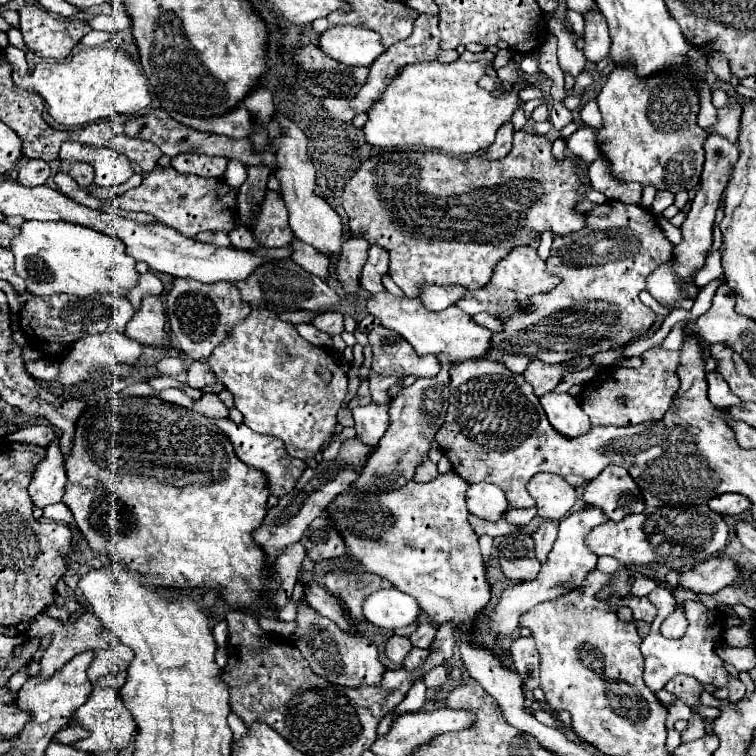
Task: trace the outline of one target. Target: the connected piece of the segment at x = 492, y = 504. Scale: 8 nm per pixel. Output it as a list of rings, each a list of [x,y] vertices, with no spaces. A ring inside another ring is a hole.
[[[479,482],[479,484],[471,484],[467,490],[467,508],[471,514],[495,522],[505,516],[509,506],[501,488],[489,482]]]

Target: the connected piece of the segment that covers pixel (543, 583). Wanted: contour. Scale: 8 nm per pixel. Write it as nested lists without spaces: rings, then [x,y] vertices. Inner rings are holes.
[[[589,506],[589,508],[583,508],[571,516],[567,516],[561,524],[559,524],[559,536],[553,544],[553,550],[549,552],[549,558],[547,558],[547,564],[543,564],[543,568],[539,570],[537,578],[531,580],[531,582],[521,582],[521,584],[515,584],[513,588],[505,590],[501,594],[501,600],[495,608],[495,614],[493,614],[493,630],[497,636],[511,636],[517,626],[519,626],[519,616],[523,612],[527,612],[529,608],[533,608],[535,604],[539,602],[545,602],[545,600],[551,600],[555,596],[563,596],[567,592],[571,592],[571,580],[575,580],[575,584],[579,584],[579,580],[585,580],[585,576],[595,568],[597,564],[597,556],[585,546],[585,536],[599,524],[603,524],[607,518],[605,514],[595,508],[595,506]]]

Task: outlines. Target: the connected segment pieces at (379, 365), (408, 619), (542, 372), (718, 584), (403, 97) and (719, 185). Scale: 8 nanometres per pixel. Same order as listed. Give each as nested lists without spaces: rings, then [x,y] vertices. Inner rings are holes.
[[[373,328],[369,332],[369,342],[373,350],[371,370],[383,376],[415,376],[431,378],[439,372],[439,360],[429,360],[419,356],[403,336],[387,328]]]
[[[397,588],[373,592],[363,602],[363,616],[379,628],[395,630],[409,626],[419,614],[421,608],[417,600],[405,592],[399,592]]]
[[[531,360],[529,368],[525,368],[523,374],[525,374],[525,378],[527,378],[527,374],[535,374],[535,378],[531,380],[531,384],[535,388],[535,396],[543,396],[555,388],[555,384],[557,384],[555,374],[565,374],[565,368],[561,368],[559,364],[543,364],[539,360]]]
[[[713,558],[679,574],[679,588],[699,594],[715,594],[739,580],[739,570],[729,558]]]
[[[455,60],[451,64],[409,64],[405,66],[397,78],[387,86],[383,98],[367,112],[369,120],[363,128],[365,138],[375,148],[389,148],[389,146],[411,146],[419,150],[441,150],[453,156],[465,156],[465,154],[477,154],[479,150],[489,148],[495,142],[497,130],[511,122],[513,112],[519,108],[519,90],[527,88],[523,80],[517,80],[517,84],[505,92],[503,96],[495,96],[483,88],[479,88],[479,78],[485,76],[487,62],[461,62]]]
[[[711,134],[705,140],[705,168],[703,168],[703,178],[701,178],[701,188],[697,190],[695,200],[691,202],[691,210],[687,220],[681,226],[681,234],[683,234],[683,242],[677,244],[673,248],[673,260],[675,260],[675,272],[679,272],[679,276],[683,276],[683,280],[687,280],[687,276],[691,276],[691,272],[695,272],[695,268],[701,268],[705,264],[707,252],[711,248],[711,230],[713,230],[713,220],[715,220],[715,212],[719,208],[721,202],[721,194],[727,186],[727,180],[733,172],[733,166],[739,158],[739,150],[735,144],[731,144],[729,140],[725,140],[723,136],[715,136]]]

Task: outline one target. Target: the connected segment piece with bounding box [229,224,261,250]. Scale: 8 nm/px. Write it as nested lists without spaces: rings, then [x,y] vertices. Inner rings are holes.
[[[241,224],[233,232],[229,232],[229,240],[235,248],[245,248],[245,250],[261,248],[261,244],[255,244],[255,238],[249,232],[245,232],[245,228]]]

